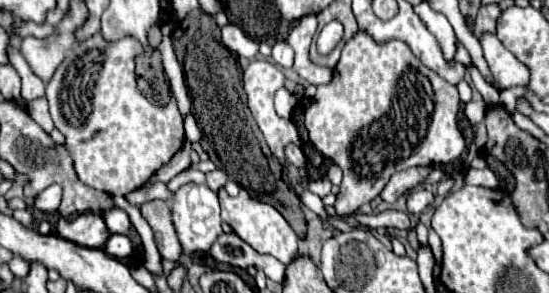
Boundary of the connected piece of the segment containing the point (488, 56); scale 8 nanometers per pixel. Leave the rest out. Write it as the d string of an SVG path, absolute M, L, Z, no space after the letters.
M481 32L479 42L481 42L483 56L487 60L489 72L493 74L497 88L527 86L527 82L529 82L527 68L501 44L497 34Z

